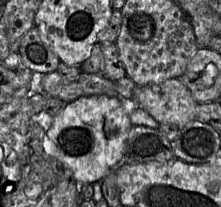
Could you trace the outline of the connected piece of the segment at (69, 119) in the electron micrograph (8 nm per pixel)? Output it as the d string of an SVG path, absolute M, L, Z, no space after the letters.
M94 95L66 103L45 132L44 149L81 184L101 182L123 162L132 124L127 104L118 95Z

